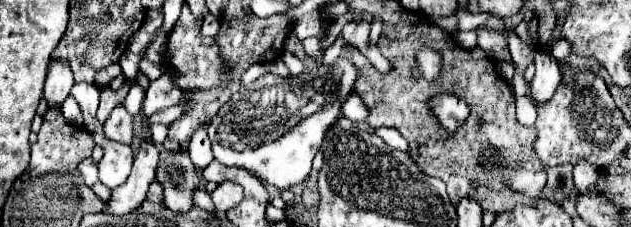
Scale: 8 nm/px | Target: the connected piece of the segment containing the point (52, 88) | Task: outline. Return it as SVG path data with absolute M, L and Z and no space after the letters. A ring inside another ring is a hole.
M61 60L51 62L51 68L45 80L45 92L43 92L47 108L61 108L65 98L71 92L71 86L73 86L73 74L69 70L69 64Z

